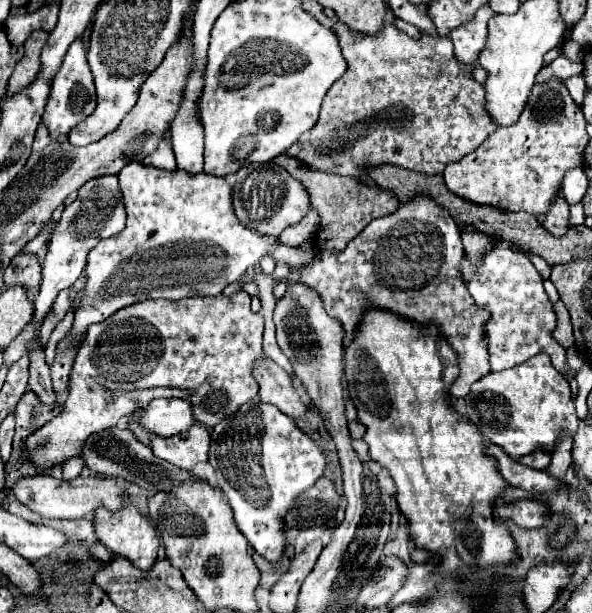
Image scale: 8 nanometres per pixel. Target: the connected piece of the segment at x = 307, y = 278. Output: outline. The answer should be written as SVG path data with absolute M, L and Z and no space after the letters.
M417 195L415 199L399 203L393 215L369 223L341 253L319 251L297 275L299 281L319 291L325 311L337 317L349 335L353 335L367 305L393 309L419 323L431 321L439 325L461 357L461 375L449 393L453 397L465 397L475 381L491 373L485 335L491 313L479 307L467 291L467 283L461 277L463 255L459 229L449 211L433 203L427 195Z

